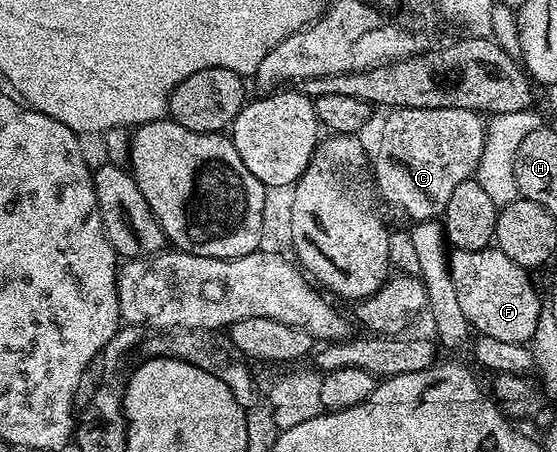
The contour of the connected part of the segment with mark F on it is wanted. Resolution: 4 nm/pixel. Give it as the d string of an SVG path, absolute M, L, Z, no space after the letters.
M496 247L479 251L453 249L449 253L449 278L455 283L459 311L463 311L470 326L482 337L520 345L532 342L541 325L541 297L529 277L530 270L511 263Z

